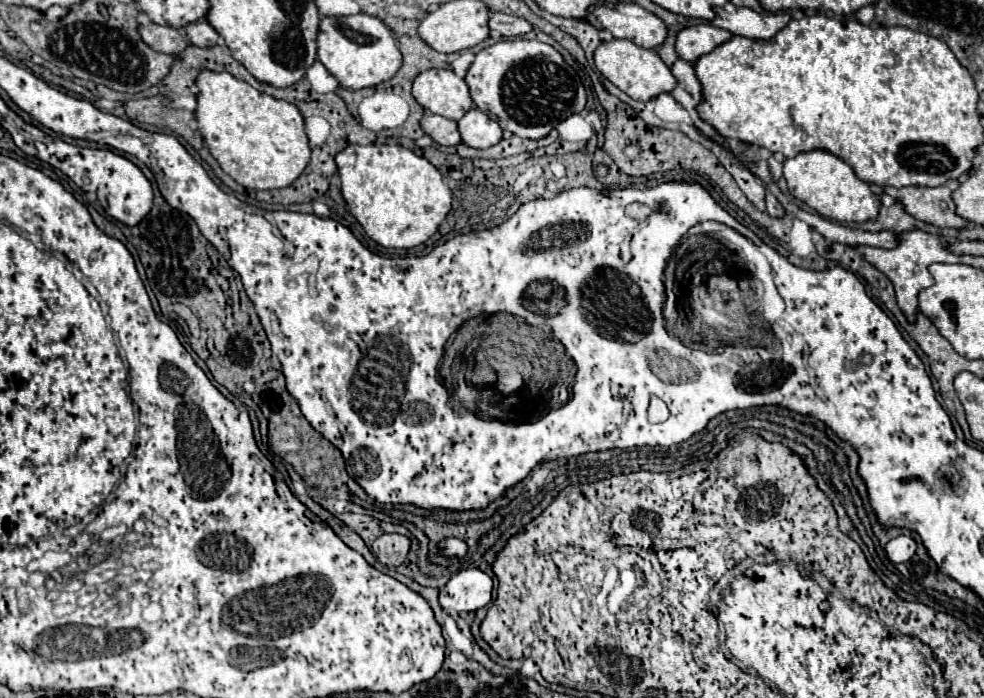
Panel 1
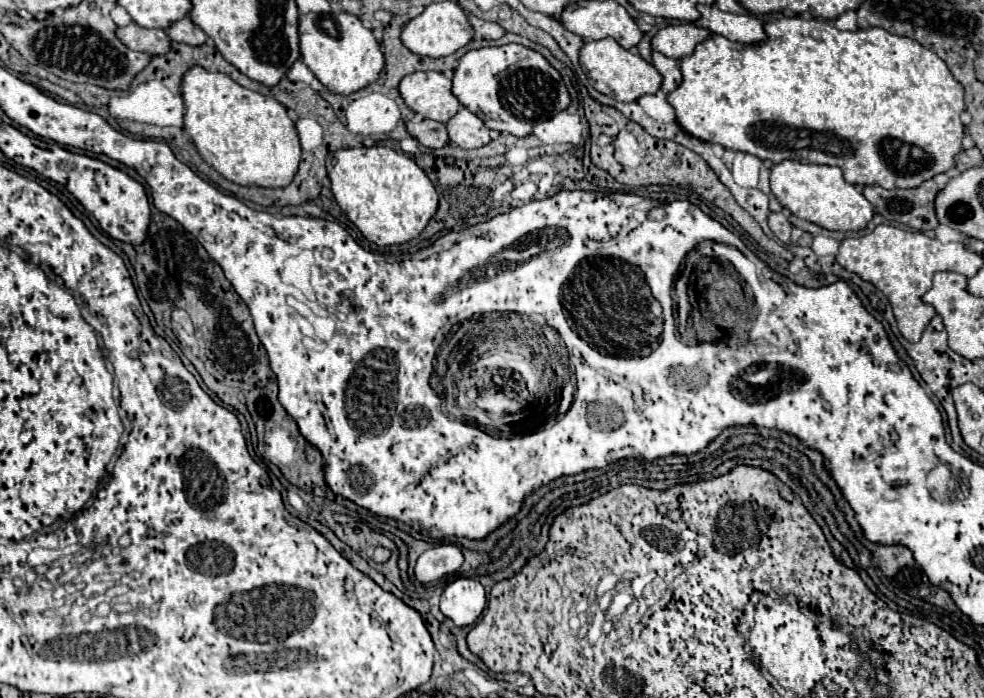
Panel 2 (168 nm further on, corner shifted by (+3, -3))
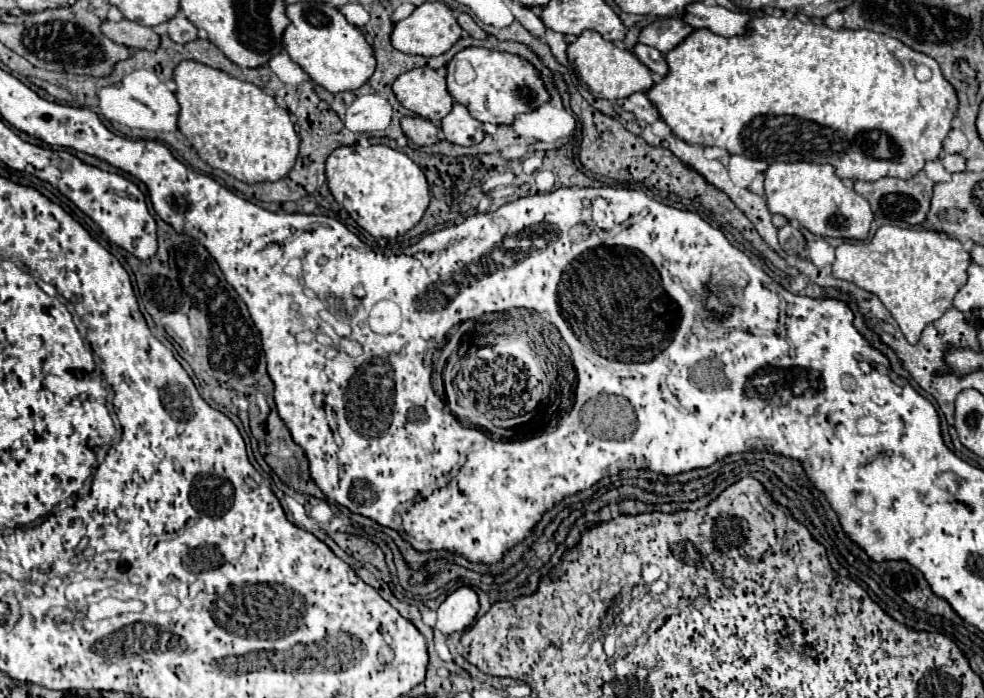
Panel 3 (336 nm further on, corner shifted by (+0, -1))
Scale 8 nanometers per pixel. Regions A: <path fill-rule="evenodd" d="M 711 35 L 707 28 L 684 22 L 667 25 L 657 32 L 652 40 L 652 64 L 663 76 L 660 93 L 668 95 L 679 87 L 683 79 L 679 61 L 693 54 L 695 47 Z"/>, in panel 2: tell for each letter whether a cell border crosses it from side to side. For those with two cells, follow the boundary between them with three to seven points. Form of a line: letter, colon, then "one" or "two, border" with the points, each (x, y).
A: two, border (653, 51), (659, 51), (678, 61)

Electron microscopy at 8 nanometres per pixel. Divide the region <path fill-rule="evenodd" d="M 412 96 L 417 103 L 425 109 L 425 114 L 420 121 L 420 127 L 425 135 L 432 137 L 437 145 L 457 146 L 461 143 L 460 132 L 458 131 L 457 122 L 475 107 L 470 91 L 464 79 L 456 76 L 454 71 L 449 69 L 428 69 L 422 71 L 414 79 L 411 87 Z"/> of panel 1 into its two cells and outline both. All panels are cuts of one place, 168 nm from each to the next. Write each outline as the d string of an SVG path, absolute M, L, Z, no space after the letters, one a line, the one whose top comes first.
M428 69L414 79L412 96L425 112L460 121L475 107L464 79L449 69Z
M425 112L419 125L425 135L432 137L431 139L433 139L437 145L457 146L461 143L457 122L451 119Z

